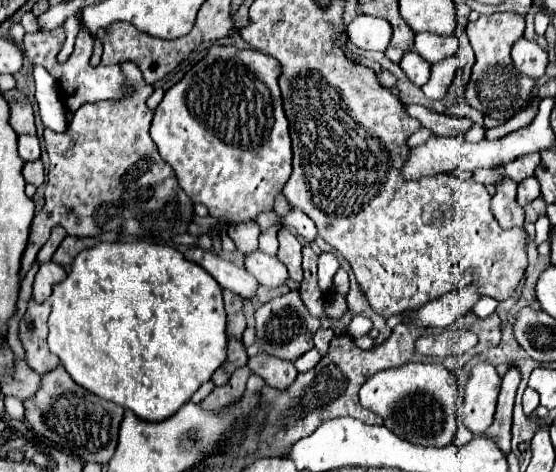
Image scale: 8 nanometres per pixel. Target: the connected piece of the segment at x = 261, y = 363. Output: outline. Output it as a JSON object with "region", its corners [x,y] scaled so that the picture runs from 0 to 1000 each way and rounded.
{"region":[[[464,748],[446,765],[446,778],[457,794],[471,799],[478,816],[493,824],[514,824],[522,811],[532,803],[536,786],[529,769],[514,769],[511,761],[493,761],[489,752],[471,752]]]}

